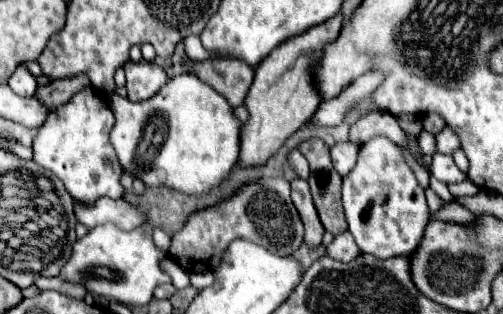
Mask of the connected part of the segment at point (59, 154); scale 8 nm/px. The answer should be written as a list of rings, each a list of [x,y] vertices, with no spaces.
[[[84,86],[80,92],[74,94],[72,100],[60,104],[56,110],[48,112],[46,120],[40,124],[38,134],[34,138],[34,156],[32,160],[52,174],[56,174],[70,196],[80,202],[92,202],[96,196],[110,196],[122,198],[124,188],[120,184],[122,168],[116,160],[116,152],[110,144],[110,130],[114,128],[114,116],[102,94],[92,88]]]

